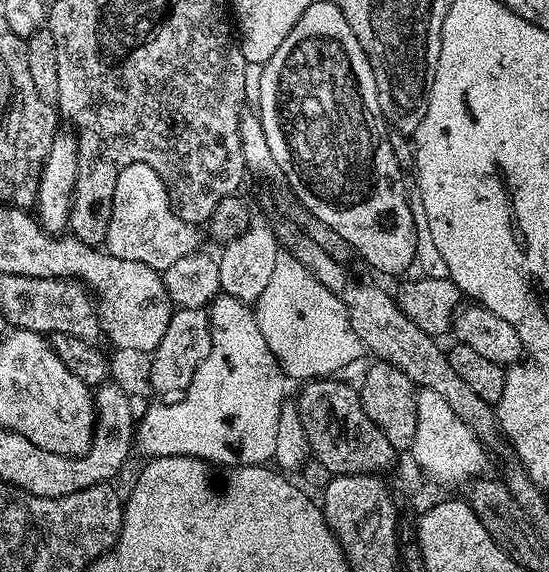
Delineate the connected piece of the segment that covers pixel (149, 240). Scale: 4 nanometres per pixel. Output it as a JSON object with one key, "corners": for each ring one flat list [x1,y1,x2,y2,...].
{"corners":[[149,163,126,165,117,175,115,205,107,224,106,252,117,255,117,259,133,259,145,263,145,267,160,271,173,267,177,259,196,252,200,230,181,219,171,206,167,188,157,171]]}

